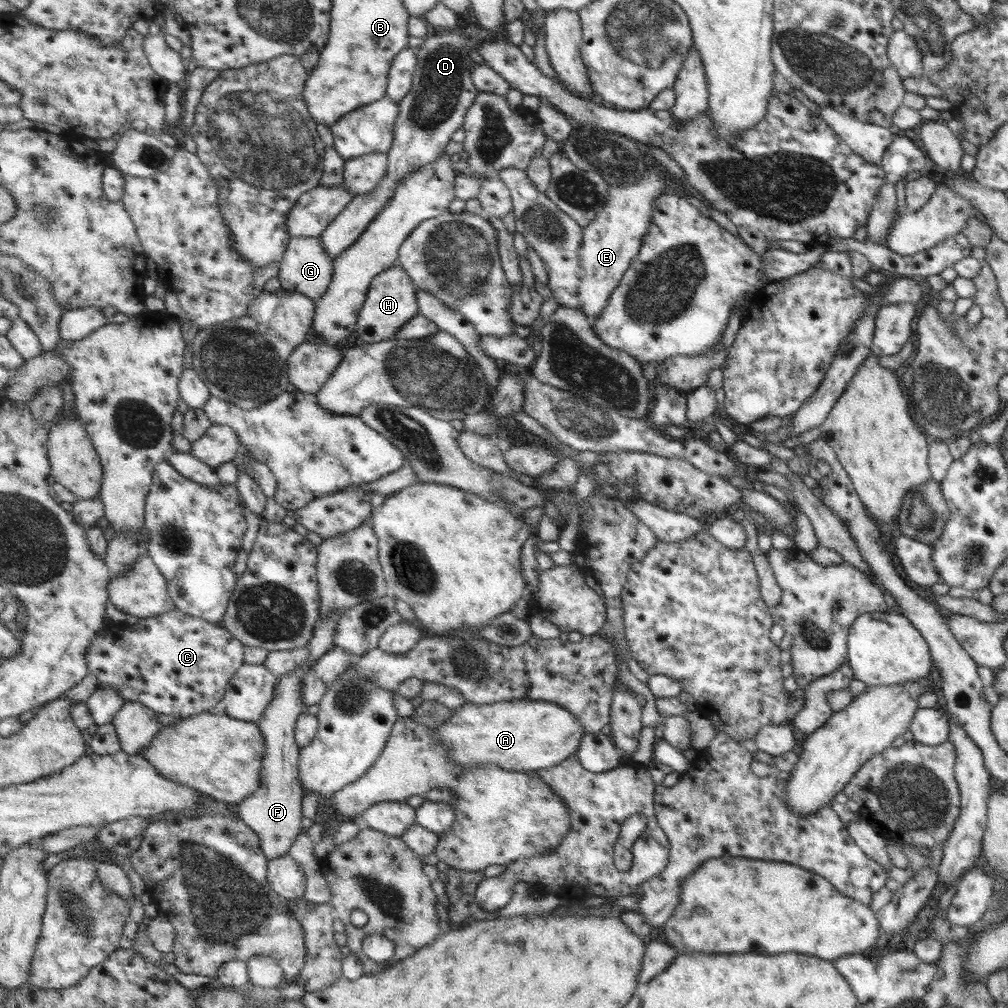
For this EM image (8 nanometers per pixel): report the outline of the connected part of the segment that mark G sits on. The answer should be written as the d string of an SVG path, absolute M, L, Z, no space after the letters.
M298 237L292 238L283 260L280 261L281 270L278 276L281 288L305 294L314 300L321 298L328 292L336 270L335 258L325 251L321 238Z

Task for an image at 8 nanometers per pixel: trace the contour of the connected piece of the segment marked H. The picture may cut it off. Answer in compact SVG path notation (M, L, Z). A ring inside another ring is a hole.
M399 263L376 276L368 290L368 298L365 301L364 308L361 309L361 318L359 318L359 324L357 324L357 334L361 336L361 340L365 344L373 344L396 338L401 328L420 314L417 293L416 283L409 276L408 271Z

